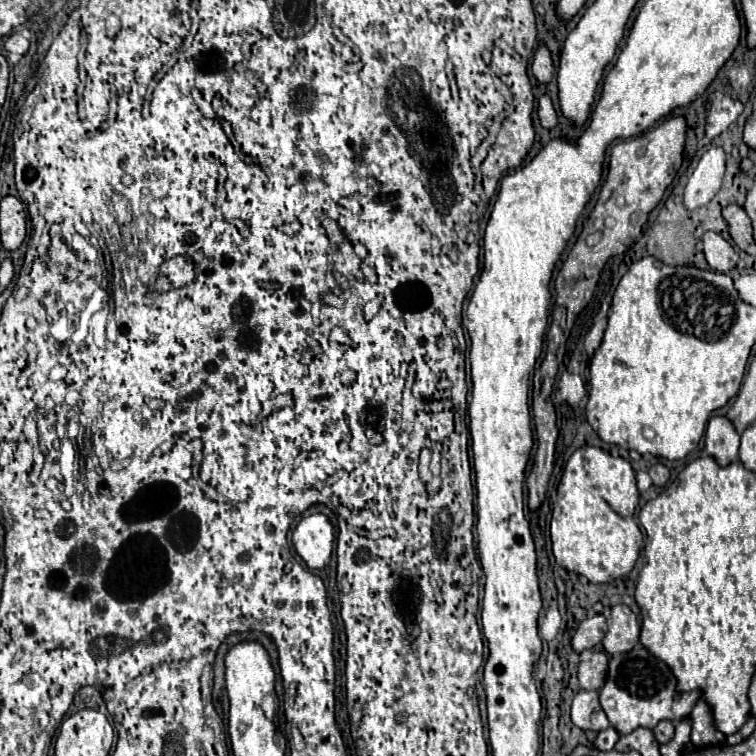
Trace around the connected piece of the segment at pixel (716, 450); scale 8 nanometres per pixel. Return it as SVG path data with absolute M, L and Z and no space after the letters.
M712 416L706 428L706 452L716 458L720 466L728 466L738 460L740 434L732 428L726 416Z

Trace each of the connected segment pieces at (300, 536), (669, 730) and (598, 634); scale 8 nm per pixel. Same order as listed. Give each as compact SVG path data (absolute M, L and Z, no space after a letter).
M312 514L300 520L292 534L292 544L298 556L312 570L328 566L334 546L334 528L322 514Z
M662 720L662 722L658 722L658 726L652 732L660 744L666 744L674 738L674 724L670 720Z
M602 614L586 618L584 622L580 622L580 626L572 638L572 648L576 652L582 652L586 648L594 648L596 644L602 642L604 634L606 634L606 618Z

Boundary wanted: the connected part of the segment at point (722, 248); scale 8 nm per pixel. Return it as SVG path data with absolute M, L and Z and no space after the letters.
M706 232L702 236L702 242L704 242L704 256L706 256L706 260L708 260L712 270L726 274L726 272L730 272L736 266L738 252L720 234Z

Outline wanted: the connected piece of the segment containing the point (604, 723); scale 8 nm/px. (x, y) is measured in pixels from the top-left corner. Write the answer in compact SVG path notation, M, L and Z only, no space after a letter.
M580 690L572 700L572 722L582 730L604 730L610 726L596 690Z

